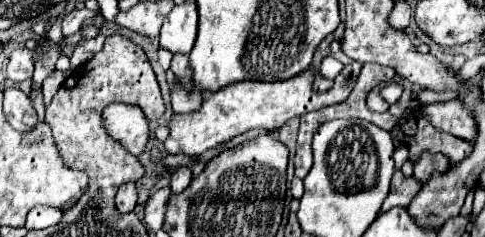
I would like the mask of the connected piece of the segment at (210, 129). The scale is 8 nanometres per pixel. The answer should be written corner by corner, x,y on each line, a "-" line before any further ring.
357,61
345,65
341,69
341,73
335,77
333,89
329,89
325,93
313,91
313,77
315,77
313,69
301,71
285,81
273,81
273,83
239,81
239,83
219,89
217,93
205,93
203,107
197,113
173,117
173,121
169,125
171,133
169,133
169,139
163,143
163,147
167,153
201,155
207,149
213,149
223,141
231,141
233,137
237,137
245,131
251,131
251,129
279,129
293,117
301,117
309,111
315,111
325,105
333,105
333,103
347,99
347,95
355,87
361,67
363,65

